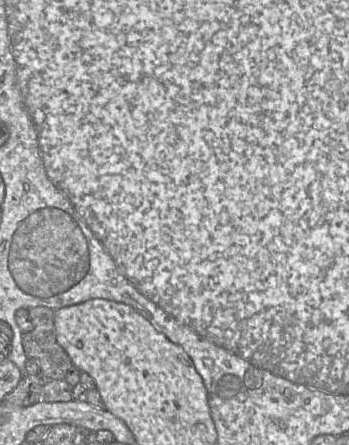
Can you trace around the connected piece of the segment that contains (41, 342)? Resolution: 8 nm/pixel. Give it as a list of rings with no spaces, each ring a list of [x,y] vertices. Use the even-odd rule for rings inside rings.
[[[44,306],[31,307],[27,310],[33,323],[33,330],[22,335],[26,356],[37,362],[45,380],[64,379],[73,364],[56,339],[55,311]]]

